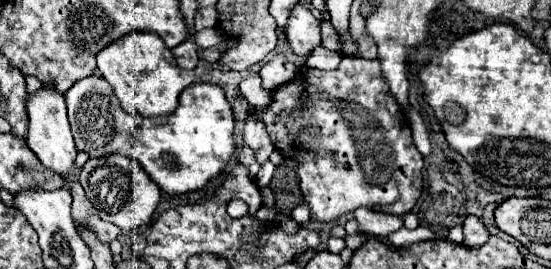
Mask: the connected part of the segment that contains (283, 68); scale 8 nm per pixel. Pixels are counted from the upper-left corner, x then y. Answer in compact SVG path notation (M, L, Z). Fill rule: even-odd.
M273 54L271 60L261 64L261 70L259 70L265 90L277 88L277 84L285 84L295 74L297 74L297 66L293 62L289 62L285 58L285 54Z

